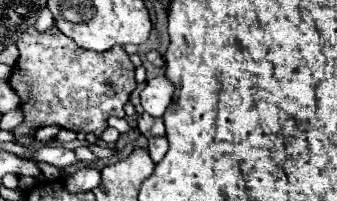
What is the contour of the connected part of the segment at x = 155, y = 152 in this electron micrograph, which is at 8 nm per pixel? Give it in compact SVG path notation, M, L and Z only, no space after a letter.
M150 138L148 154L150 154L152 162L160 162L164 158L166 150L168 150L168 140L166 138Z

